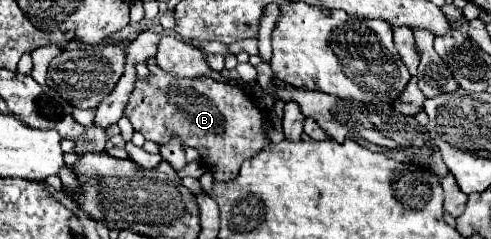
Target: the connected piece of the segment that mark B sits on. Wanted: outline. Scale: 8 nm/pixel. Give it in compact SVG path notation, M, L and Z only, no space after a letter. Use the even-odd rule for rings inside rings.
M148 58L146 66L150 68L150 76L146 80L136 78L136 86L130 94L130 100L124 108L124 116L130 120L134 132L140 132L146 140L152 140L156 144L168 142L172 134L180 136L184 140L184 146L192 146L200 152L200 156L206 160L208 166L214 166L214 178L220 182L230 182L238 176L238 170L244 160L250 160L254 154L258 154L264 146L270 144L264 132L264 112L256 108L252 98L244 94L242 88L216 82L212 78L176 78L174 74L168 74Z

